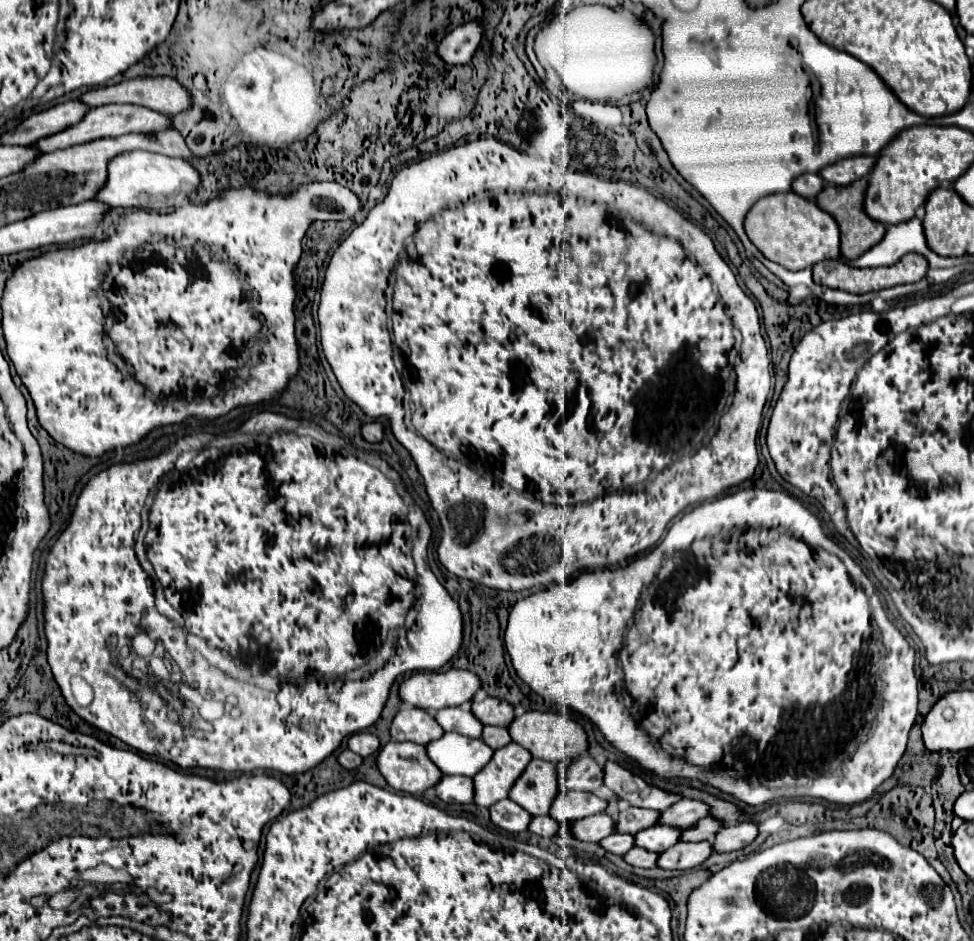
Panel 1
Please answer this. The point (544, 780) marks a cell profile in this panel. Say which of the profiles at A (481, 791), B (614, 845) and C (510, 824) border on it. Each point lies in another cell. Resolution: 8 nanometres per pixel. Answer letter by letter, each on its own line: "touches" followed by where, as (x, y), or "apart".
A: touches (517, 777)
B: apart
C: touches (520, 806)

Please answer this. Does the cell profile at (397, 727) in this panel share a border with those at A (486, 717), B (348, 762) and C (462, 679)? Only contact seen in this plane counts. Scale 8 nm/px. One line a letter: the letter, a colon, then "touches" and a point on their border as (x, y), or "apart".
A: apart
B: apart
C: touches (417, 707)

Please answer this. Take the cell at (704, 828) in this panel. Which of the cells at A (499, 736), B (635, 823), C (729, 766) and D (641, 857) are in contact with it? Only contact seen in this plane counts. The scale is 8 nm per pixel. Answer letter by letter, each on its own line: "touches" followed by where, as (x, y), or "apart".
A: apart
B: apart
C: apart
D: apart

